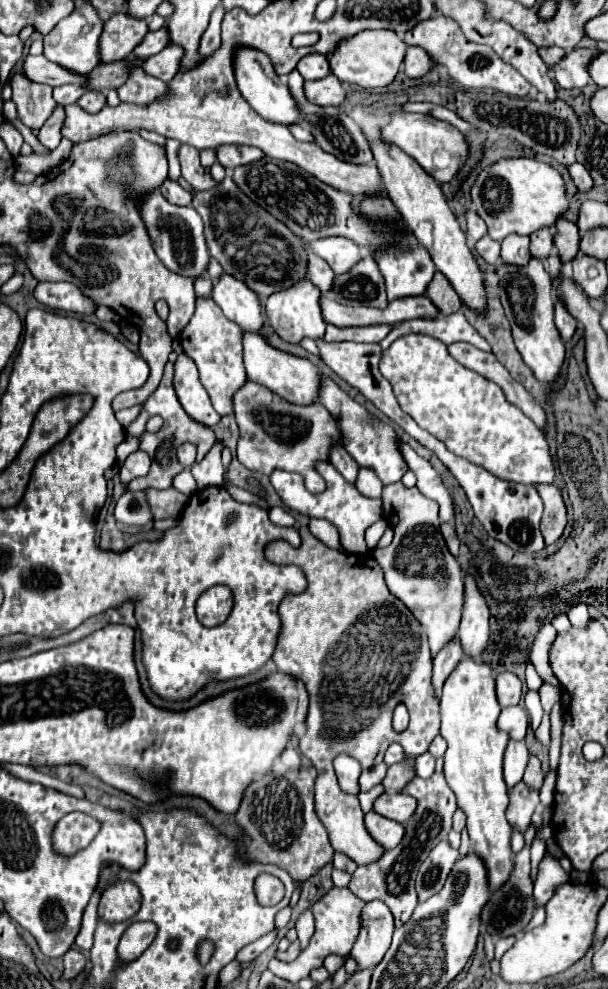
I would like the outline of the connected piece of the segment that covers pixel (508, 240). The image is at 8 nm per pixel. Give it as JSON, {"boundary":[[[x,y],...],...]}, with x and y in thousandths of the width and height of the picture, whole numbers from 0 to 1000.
{"boundary":[[[840,236],[824,246],[824,262],[840,268],[867,268],[870,266],[870,240]]]}

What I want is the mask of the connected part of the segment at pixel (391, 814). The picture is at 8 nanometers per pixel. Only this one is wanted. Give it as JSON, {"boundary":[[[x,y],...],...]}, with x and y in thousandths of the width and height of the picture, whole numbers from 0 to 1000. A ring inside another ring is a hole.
{"boundary":[[[630,802],[630,804],[617,810],[613,818],[617,818],[623,824],[637,826],[637,828],[646,828],[646,830],[653,830],[653,832],[666,832],[666,830],[683,822],[683,818],[686,818],[686,808],[683,808],[683,806],[673,806],[673,804],[666,804],[666,802],[650,802],[650,804]]]}

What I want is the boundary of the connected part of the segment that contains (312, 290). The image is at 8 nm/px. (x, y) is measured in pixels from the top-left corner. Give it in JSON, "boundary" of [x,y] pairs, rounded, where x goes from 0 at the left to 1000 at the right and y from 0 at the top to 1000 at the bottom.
{"boundary":[[[498,280],[488,288],[469,292],[462,296],[449,296],[439,302],[436,310],[442,312],[439,319],[442,319],[442,327],[449,329],[452,337],[459,337],[475,347],[492,347],[498,341],[512,341],[512,343],[531,341],[535,339],[535,323],[528,321],[525,302],[528,302],[525,290],[515,288],[512,282],[505,282],[505,280]]]}

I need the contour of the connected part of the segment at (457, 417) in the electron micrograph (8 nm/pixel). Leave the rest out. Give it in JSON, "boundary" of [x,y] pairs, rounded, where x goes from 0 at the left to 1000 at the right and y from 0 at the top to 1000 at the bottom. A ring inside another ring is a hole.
{"boundary":[[[696,337],[663,339],[653,345],[646,345],[637,355],[630,355],[623,373],[627,379],[643,387],[660,414],[669,420],[676,420],[692,434],[706,436],[712,442],[729,446],[742,458],[752,458],[755,462],[765,462],[768,466],[791,470],[794,474],[831,486],[863,490],[913,486],[913,472],[893,436],[863,418],[857,418],[847,410],[840,410],[831,403],[821,389],[811,389],[788,377],[778,377],[765,373],[755,365],[748,365],[738,359],[735,349],[729,345]]]}

